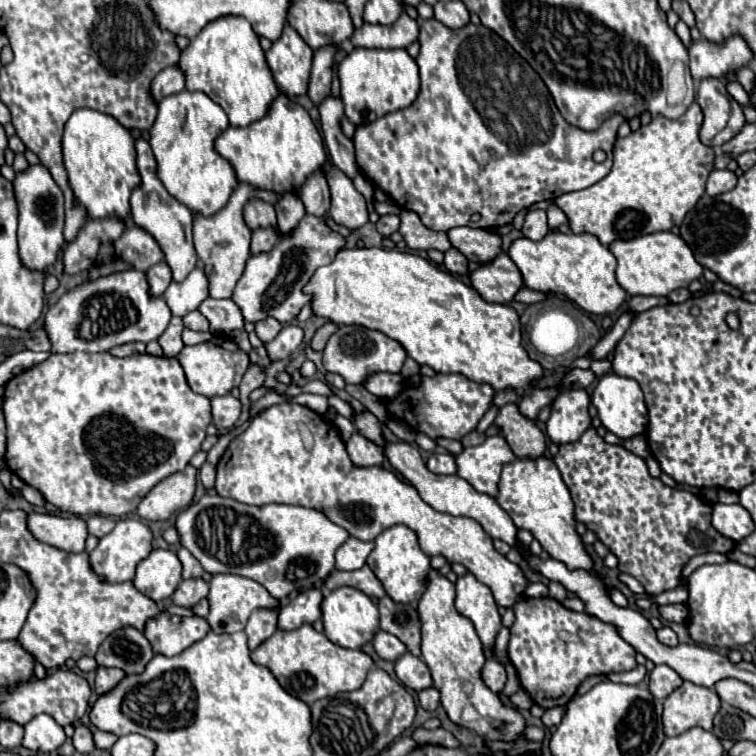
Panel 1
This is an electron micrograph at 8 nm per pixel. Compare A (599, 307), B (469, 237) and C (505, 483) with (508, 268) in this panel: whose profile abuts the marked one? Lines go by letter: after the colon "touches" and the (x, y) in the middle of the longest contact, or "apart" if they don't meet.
A: touches (517, 268)
B: touches (490, 260)
C: apart

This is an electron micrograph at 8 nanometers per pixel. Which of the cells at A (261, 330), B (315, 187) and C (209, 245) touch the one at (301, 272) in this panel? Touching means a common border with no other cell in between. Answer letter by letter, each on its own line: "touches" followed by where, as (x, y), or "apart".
A: touches (270, 316)
B: touches (315, 216)
C: touches (240, 276)

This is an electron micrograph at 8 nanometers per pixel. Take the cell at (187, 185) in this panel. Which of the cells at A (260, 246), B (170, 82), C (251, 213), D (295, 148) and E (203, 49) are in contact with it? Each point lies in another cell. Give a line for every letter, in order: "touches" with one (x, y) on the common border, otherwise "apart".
A: apart
B: touches (170, 94)
C: apart
D: touches (223, 156)
E: touches (213, 102)

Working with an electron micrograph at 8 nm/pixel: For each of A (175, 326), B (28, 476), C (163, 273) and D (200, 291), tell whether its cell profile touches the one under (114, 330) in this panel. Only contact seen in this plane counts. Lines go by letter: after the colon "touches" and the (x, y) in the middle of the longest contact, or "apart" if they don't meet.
A: touches (165, 328)
B: touches (81, 351)
C: touches (148, 287)
D: touches (167, 305)

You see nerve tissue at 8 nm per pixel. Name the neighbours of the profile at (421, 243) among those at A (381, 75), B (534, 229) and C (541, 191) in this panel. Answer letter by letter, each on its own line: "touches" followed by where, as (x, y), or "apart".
A: apart
B: apart
C: touches (421, 220)

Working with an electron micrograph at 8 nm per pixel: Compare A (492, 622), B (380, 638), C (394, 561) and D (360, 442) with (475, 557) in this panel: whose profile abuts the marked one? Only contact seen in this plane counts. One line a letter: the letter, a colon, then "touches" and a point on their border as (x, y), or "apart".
A: touches (485, 585)
B: apart
C: touches (411, 530)
D: touches (357, 465)

